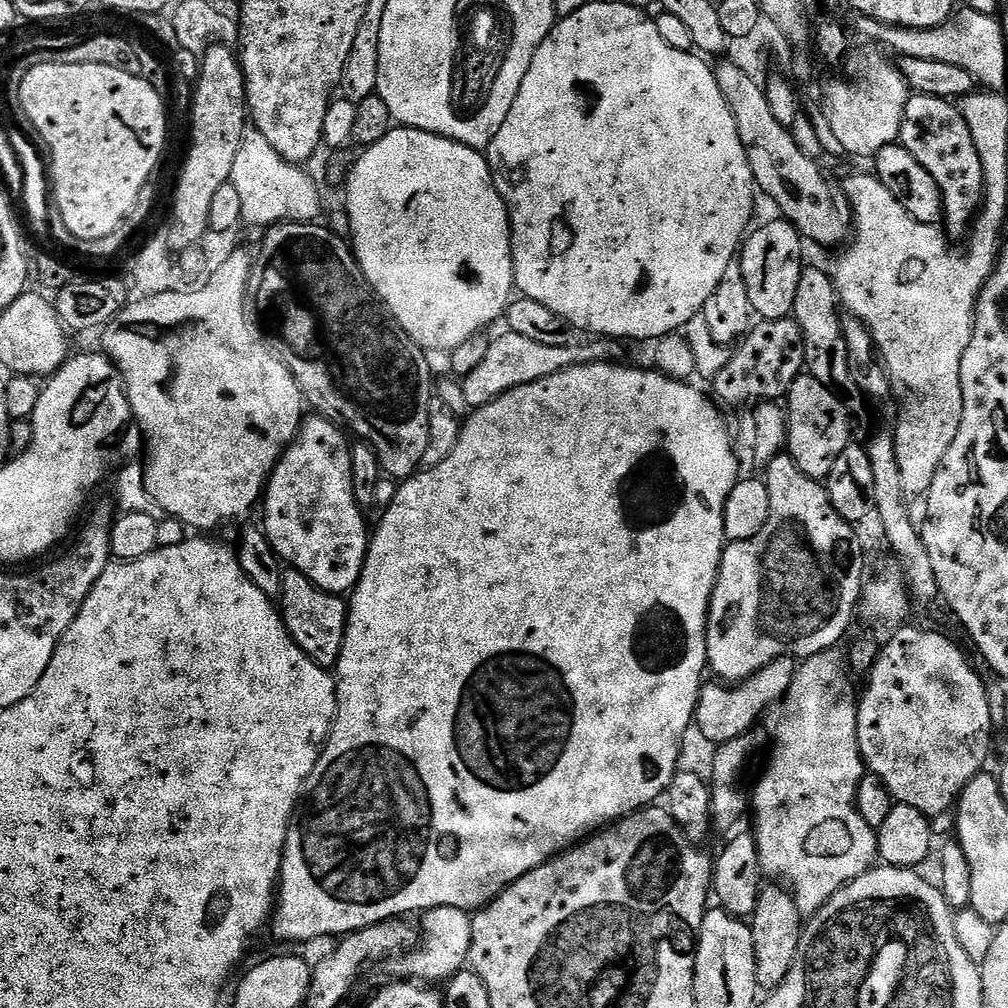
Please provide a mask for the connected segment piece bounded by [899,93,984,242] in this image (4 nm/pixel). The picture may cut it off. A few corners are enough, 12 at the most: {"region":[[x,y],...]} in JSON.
{"region":[[913,93],[899,143],[963,241],[984,197],[971,125],[955,103]]}

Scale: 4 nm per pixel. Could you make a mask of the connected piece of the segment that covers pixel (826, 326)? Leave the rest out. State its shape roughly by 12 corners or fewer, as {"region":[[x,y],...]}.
{"region":[[805,266],[791,319],[807,375],[853,387],[831,275]]}

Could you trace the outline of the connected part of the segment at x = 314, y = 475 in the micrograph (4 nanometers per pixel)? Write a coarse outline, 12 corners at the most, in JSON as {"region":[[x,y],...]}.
{"region":[[300,424],[262,527],[287,567],[348,594],[370,528],[350,440]]}

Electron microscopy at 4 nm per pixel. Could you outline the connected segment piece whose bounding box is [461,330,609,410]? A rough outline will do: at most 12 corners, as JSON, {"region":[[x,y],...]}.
{"region":[[509,330],[463,377],[469,409],[576,364],[609,345],[544,346]]}

